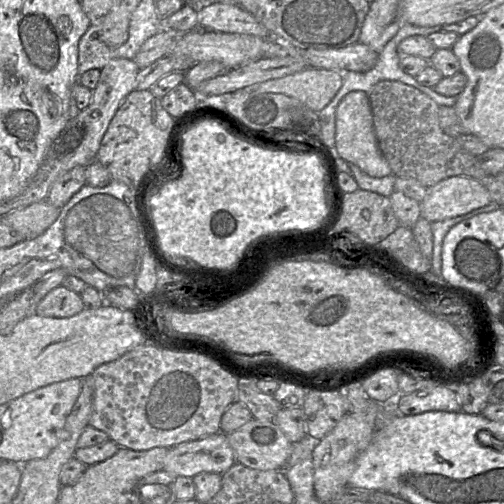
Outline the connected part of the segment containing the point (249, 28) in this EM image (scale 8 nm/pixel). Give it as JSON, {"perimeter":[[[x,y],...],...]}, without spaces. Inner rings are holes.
{"perimeter":[[[213,3],[197,12],[201,30],[270,38],[268,30],[256,18],[234,4]]]}

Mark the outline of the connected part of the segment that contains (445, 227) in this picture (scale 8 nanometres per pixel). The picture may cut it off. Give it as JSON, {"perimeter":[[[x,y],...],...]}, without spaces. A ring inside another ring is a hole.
{"perimeter":[[[490,203],[479,209],[475,209],[467,214],[457,216],[454,218],[449,218],[437,222],[431,222],[431,228],[433,233],[433,253],[432,253],[432,267],[431,272],[435,273],[437,276],[442,276],[442,245],[443,240],[449,230],[456,224],[470,219],[481,213],[487,213],[494,211],[501,206],[497,203]]]}

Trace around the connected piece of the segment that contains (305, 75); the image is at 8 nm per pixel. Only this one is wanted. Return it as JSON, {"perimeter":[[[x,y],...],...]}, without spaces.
{"perimeter":[[[306,68],[282,78],[254,84],[255,92],[277,93],[295,98],[319,113],[336,96],[343,84],[343,73],[335,70]]]}

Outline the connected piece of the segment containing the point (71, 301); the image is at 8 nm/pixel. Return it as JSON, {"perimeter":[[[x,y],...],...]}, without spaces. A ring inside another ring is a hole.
{"perimeter":[[[60,285],[39,301],[35,313],[44,317],[65,318],[74,316],[83,309],[80,294]]]}

